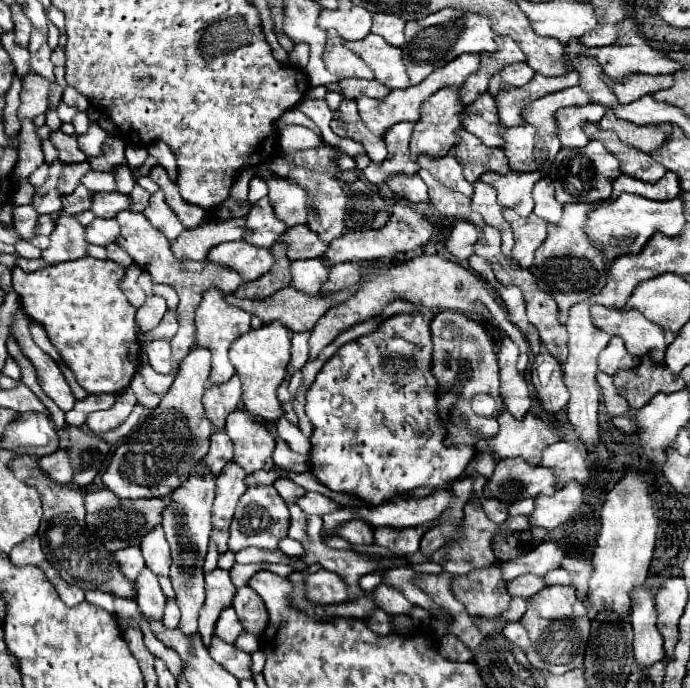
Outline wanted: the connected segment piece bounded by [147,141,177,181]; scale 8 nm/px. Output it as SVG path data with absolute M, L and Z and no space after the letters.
M155 141L155 143L147 145L147 151L149 151L153 157L157 157L159 165L165 167L165 169L169 171L171 179L175 181L175 177L177 177L177 165L175 165L175 155L171 153L171 149L169 149L163 141Z

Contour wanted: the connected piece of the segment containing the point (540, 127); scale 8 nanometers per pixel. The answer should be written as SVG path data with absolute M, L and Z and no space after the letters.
M569 87L565 91L545 95L537 99L537 103L529 103L529 107L525 109L525 119L529 125L537 127L539 137L545 141L545 145L549 149L555 147L555 153L557 153L561 149L559 127L555 119L557 109L569 107L569 105L585 105L589 101L591 101L589 93L585 93L581 87Z

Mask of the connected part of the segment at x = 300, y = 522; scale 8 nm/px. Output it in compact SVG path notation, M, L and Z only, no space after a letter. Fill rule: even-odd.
M287 503L287 507L289 507L289 513L291 513L289 537L305 543L305 513L295 503Z

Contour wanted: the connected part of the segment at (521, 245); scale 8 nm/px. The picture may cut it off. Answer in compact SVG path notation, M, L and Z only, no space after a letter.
M505 209L503 215L513 227L513 235L515 235L513 257L517 259L519 267L527 269L533 265L537 247L547 239L547 223L533 213L527 219L523 219L517 215L515 209Z

